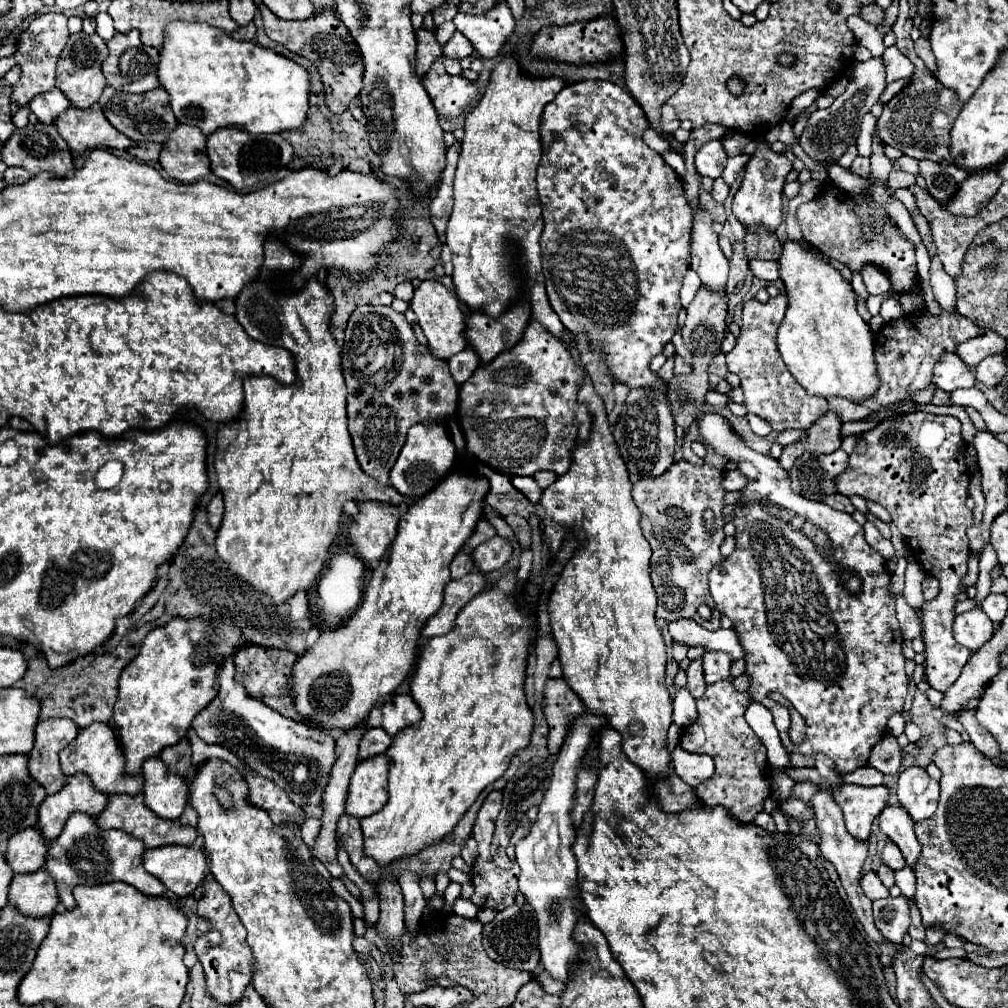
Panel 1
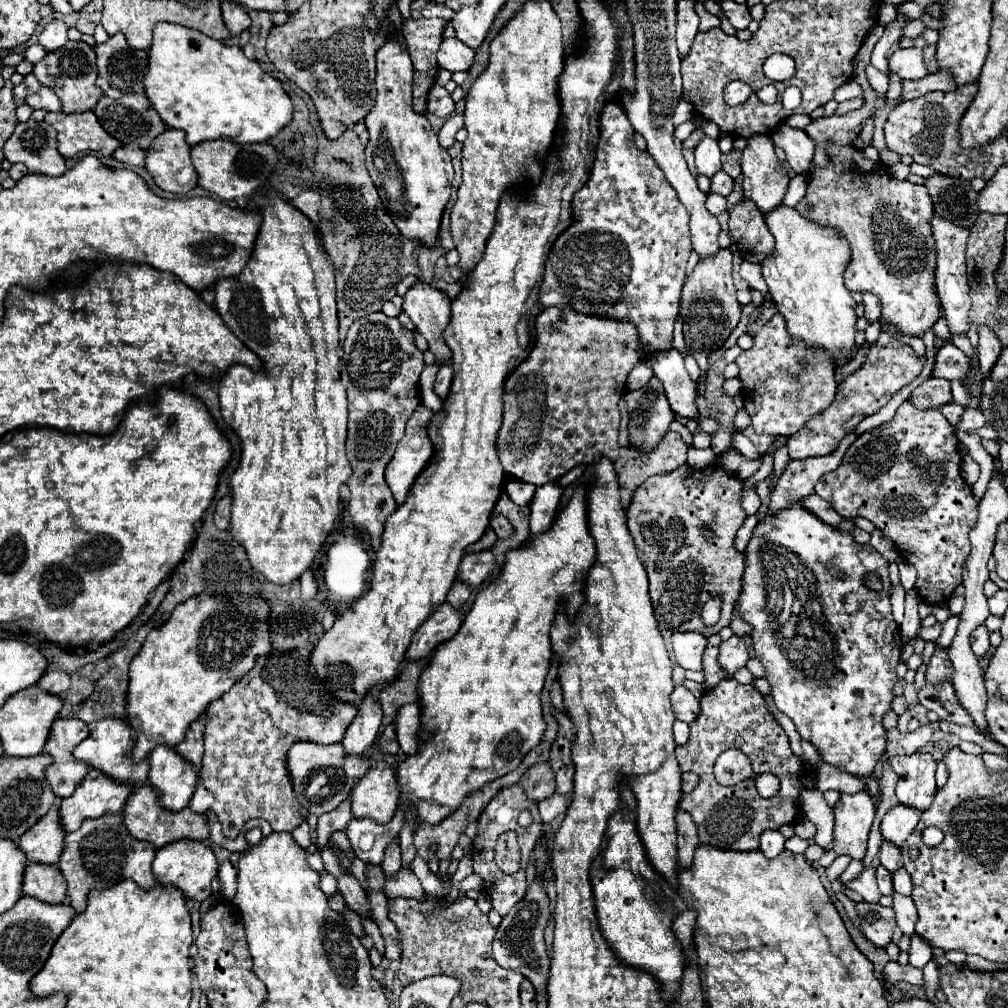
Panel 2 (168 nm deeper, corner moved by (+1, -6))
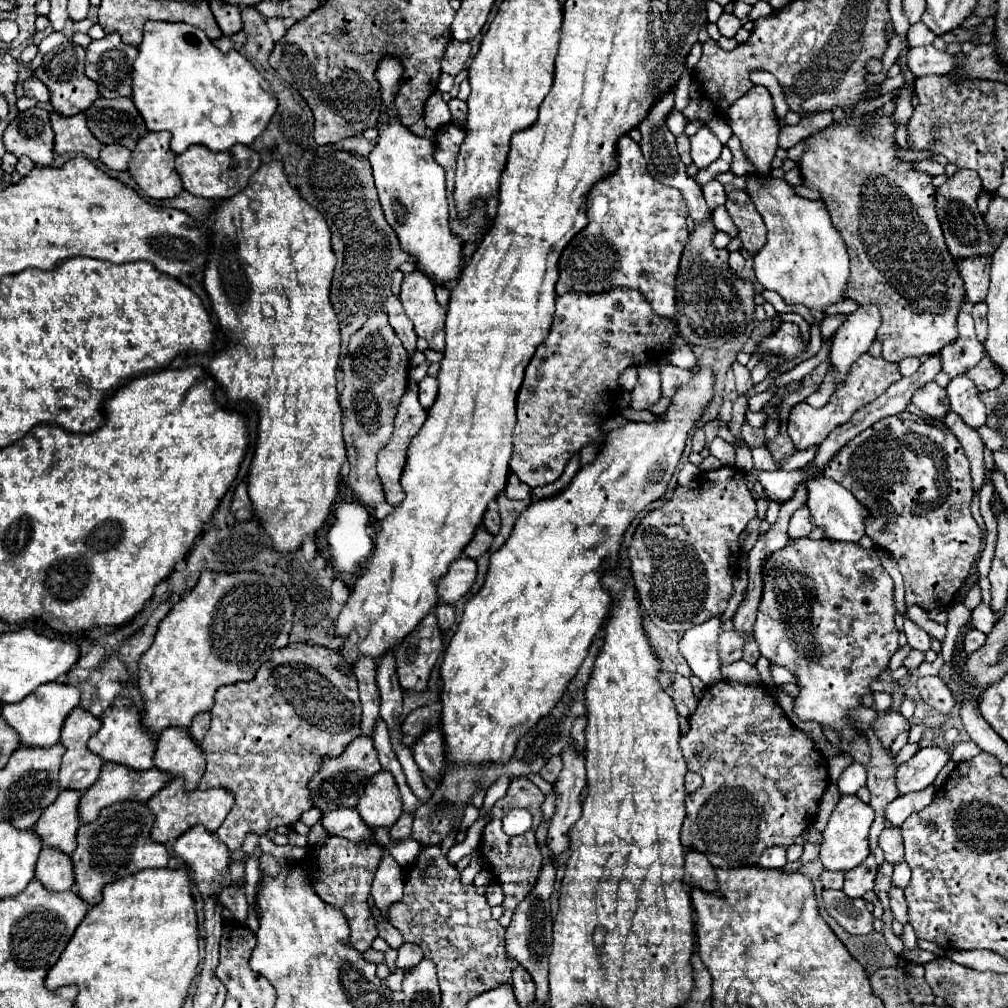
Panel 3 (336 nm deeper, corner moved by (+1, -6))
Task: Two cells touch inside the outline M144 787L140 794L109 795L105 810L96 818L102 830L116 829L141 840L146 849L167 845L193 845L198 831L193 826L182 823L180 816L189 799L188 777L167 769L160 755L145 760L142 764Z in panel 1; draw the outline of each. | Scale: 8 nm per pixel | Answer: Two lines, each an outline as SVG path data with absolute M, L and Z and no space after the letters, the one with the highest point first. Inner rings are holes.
M158 755L143 762L142 778L146 806L166 820L180 819L189 799L188 777L167 769Z
M143 793L109 795L109 801L105 810L96 818L99 828L102 830L116 829L126 832L128 836L134 836L141 840L146 849L165 847L167 845L193 845L198 831L193 826L182 823L181 819L166 820L157 816L153 810L146 806Z

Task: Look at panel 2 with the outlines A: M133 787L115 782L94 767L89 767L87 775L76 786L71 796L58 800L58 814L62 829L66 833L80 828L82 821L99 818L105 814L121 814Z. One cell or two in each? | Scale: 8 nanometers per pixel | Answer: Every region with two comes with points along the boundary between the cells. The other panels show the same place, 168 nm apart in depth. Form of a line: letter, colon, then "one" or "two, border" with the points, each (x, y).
A: one

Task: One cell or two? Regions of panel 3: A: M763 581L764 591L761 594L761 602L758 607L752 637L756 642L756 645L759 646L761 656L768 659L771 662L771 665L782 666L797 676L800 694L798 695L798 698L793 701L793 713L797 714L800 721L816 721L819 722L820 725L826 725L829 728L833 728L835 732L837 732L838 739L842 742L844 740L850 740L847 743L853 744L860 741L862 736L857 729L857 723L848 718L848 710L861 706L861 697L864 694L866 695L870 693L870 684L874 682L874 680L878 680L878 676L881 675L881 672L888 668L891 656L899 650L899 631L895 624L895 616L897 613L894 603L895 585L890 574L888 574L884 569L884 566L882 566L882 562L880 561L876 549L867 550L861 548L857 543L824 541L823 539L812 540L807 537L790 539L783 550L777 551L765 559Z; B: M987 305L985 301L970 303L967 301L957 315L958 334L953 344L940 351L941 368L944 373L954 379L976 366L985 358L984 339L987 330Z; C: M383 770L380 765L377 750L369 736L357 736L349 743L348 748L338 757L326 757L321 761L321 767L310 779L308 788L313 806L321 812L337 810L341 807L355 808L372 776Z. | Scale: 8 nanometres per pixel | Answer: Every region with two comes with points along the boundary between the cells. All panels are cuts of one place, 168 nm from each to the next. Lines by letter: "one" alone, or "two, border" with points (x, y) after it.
A: one
B: two, border (973, 303), (970, 310), (971, 318), (974, 323), (976, 337), (982, 343)
C: one

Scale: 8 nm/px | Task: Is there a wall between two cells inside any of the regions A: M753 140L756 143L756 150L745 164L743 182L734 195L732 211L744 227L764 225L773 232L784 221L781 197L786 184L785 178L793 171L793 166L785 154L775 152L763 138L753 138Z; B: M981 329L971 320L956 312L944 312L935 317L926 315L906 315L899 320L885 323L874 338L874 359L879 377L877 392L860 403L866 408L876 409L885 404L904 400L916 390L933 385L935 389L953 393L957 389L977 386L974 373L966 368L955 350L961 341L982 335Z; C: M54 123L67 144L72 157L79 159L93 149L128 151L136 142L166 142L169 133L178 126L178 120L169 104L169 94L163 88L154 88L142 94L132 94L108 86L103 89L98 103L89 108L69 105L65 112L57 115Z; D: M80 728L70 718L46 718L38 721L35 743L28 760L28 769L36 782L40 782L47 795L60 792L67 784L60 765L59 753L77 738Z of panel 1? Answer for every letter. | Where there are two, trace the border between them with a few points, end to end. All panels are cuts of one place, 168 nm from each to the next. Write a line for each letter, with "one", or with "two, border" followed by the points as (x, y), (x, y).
A: one
B: two, border (954, 353), (946, 350), (940, 355), (932, 368), (932, 384)
C: two, border (98, 103), (104, 117), (118, 131), (124, 133), (135, 142)
D: one

